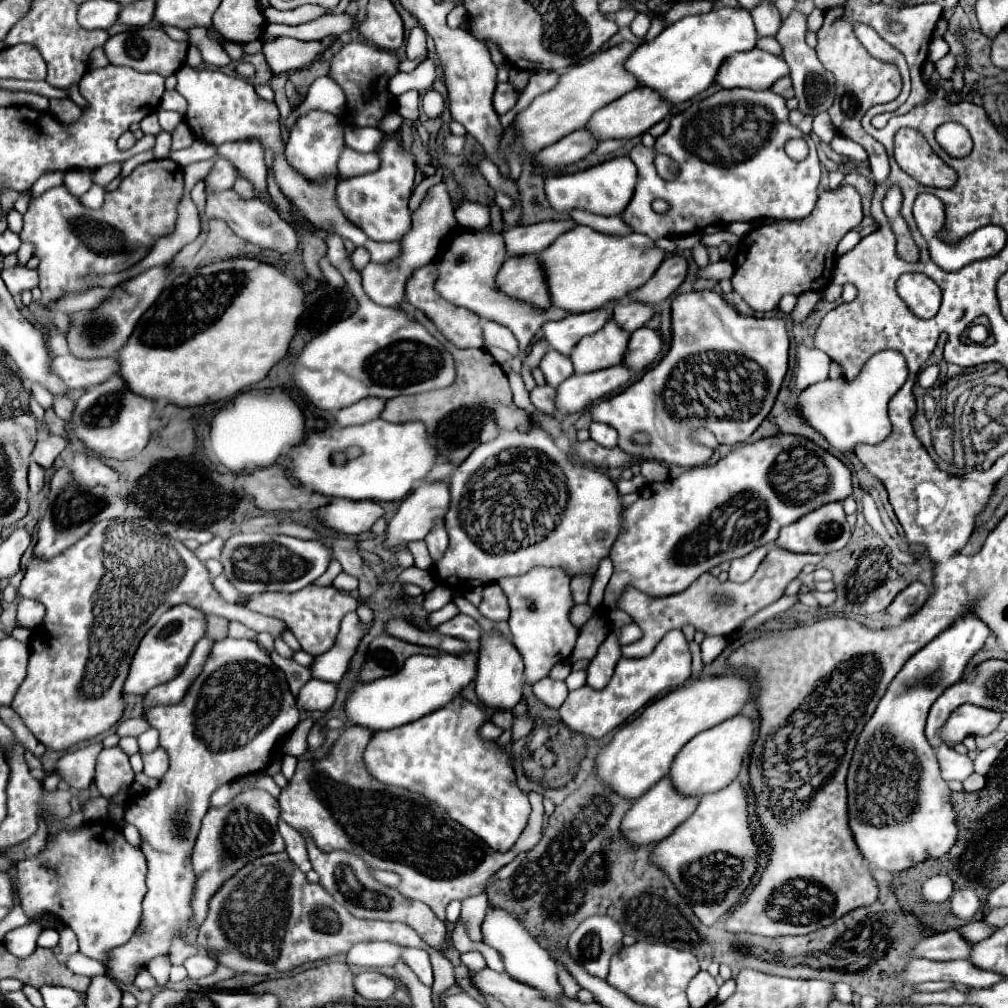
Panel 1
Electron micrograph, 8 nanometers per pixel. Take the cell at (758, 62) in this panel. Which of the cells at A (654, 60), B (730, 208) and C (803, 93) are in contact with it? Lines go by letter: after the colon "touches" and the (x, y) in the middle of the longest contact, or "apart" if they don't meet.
A: touches (731, 56)
B: touches (747, 88)
C: touches (786, 64)

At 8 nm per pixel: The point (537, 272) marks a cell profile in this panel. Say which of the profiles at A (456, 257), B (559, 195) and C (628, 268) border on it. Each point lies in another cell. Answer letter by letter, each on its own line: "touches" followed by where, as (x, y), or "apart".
A: touches (513, 296)
B: apart
C: touches (545, 277)

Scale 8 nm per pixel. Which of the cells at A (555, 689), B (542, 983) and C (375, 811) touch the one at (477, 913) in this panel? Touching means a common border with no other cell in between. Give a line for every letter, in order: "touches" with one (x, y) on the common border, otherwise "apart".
A: apart
B: touches (481, 925)
C: touches (474, 895)

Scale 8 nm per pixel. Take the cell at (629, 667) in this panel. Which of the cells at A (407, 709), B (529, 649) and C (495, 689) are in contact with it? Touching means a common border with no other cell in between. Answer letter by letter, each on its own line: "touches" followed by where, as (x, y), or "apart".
A: apart
B: apart
C: apart

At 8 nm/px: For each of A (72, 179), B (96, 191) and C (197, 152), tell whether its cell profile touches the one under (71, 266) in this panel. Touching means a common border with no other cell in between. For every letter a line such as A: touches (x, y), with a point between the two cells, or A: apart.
A: touches (69, 192)
B: touches (92, 208)
C: touches (176, 163)

